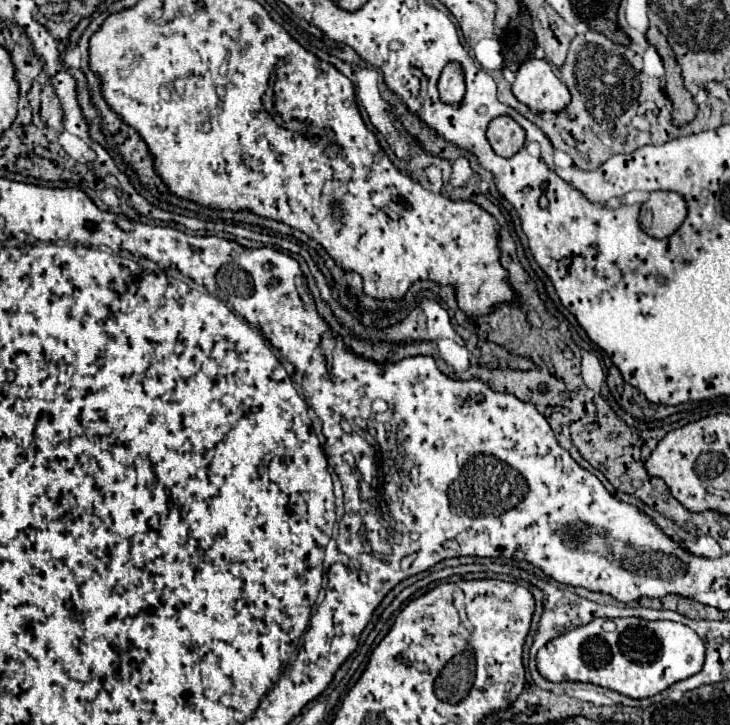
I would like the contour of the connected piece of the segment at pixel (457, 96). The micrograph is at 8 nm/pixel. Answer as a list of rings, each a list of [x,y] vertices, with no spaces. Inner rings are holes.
[[[449,62],[439,78],[439,94],[447,104],[457,104],[465,96],[465,74],[459,62]]]

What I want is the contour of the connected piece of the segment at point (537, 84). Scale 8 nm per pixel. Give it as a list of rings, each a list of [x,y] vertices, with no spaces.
[[[529,58],[519,66],[513,94],[535,112],[561,112],[571,102],[567,86],[553,74],[545,58]]]

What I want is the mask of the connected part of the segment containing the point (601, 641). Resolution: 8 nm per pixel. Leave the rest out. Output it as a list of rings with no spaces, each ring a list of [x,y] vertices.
[[[595,618],[585,626],[569,630],[551,642],[547,642],[537,652],[537,668],[539,674],[551,682],[591,682],[609,690],[615,690],[629,698],[649,698],[671,684],[695,676],[705,662],[705,646],[703,640],[685,624],[669,622],[669,620],[643,620],[643,618]]]

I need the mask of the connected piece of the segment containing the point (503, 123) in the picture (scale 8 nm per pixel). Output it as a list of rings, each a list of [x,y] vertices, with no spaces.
[[[497,116],[487,128],[487,140],[499,156],[513,156],[525,144],[525,130],[511,116]]]

